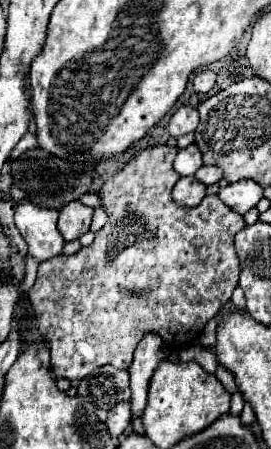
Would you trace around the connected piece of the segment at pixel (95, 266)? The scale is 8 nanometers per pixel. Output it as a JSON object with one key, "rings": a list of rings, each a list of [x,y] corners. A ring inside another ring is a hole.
{"rings":[[[153,146],[153,148],[147,148],[143,150],[141,154],[137,154],[135,158],[131,158],[131,162],[119,170],[117,174],[113,174],[99,190],[99,196],[101,196],[101,208],[107,212],[109,220],[107,224],[95,232],[95,240],[89,248],[81,248],[77,254],[73,256],[55,256],[47,262],[41,262],[39,264],[39,272],[37,272],[37,282],[35,286],[27,292],[35,312],[37,312],[37,320],[39,320],[39,328],[45,330],[45,336],[51,344],[51,366],[53,366],[53,372],[57,378],[67,378],[67,380],[83,380],[85,376],[89,376],[95,368],[99,366],[105,366],[105,364],[111,364],[115,368],[129,368],[131,366],[131,360],[133,360],[133,352],[139,344],[139,340],[145,336],[145,334],[157,334],[163,338],[163,342],[167,346],[189,346],[205,328],[205,324],[217,316],[219,308],[231,300],[231,294],[237,286],[237,280],[239,280],[239,258],[235,254],[235,248],[233,248],[233,238],[235,234],[245,226],[245,220],[241,214],[233,212],[231,208],[227,208],[217,195],[206,195],[199,206],[195,208],[185,208],[185,206],[179,206],[173,202],[173,196],[171,196],[171,190],[175,186],[175,182],[179,180],[179,174],[173,170],[173,160],[175,160],[175,154],[177,154],[177,148],[171,148],[171,146]],[[135,226],[143,226],[145,230],[145,238],[141,240],[133,240],[133,230]]]}

